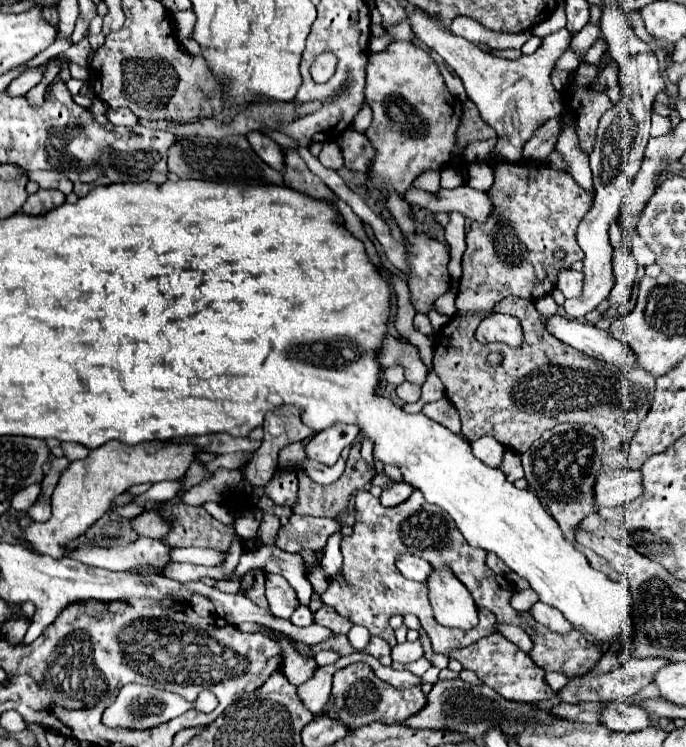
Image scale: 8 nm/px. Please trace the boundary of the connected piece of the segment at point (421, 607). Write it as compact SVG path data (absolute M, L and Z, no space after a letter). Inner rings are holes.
M416 489L404 503L396 507L384 507L376 497L368 491L358 491L356 497L356 521L354 521L354 535L342 539L342 555L344 563L336 577L330 581L330 587L322 593L322 603L332 605L340 615L350 617L356 625L366 627L372 635L384 637L386 641L394 643L394 629L390 629L392 615L412 613L420 619L424 631L430 637L430 643L436 653L450 655L452 651L464 649L478 641L480 637L492 635L498 623L516 625L520 619L520 611L514 611L510 605L512 587L502 581L486 565L486 551L474 549L466 543L466 539L456 531L456 523L448 519L448 513L442 507L430 505L422 493ZM400 555L416 555L426 559L432 567L450 569L470 591L480 609L480 623L472 631L460 629L446 629L434 618L432 607L428 600L428 587L423 583L408 580L398 571L396 559Z

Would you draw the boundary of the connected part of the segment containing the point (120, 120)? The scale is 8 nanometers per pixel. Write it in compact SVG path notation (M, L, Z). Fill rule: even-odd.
M128 107L124 109L108 109L106 111L106 117L112 125L138 125L140 119L136 115L132 115L132 111L128 111Z

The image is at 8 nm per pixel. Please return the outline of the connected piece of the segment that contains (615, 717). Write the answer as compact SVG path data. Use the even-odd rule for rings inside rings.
M608 703L608 707L602 713L602 725L606 725L612 731L642 731L648 727L654 727L652 717L646 713L644 707L632 705L632 703Z

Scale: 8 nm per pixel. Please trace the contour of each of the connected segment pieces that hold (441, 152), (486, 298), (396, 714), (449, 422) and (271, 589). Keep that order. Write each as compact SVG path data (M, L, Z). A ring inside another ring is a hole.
M408 19L396 23L396 27L388 27L386 33L392 37L392 43L381 53L370 52L366 65L364 97L374 113L366 137L376 147L376 157L368 175L374 179L376 189L386 191L394 187L404 195L418 173L424 169L440 169L458 157L460 151L454 135L458 113L454 111L456 99L446 89L436 63L410 43Z
M524 161L524 163L496 163L496 165L492 165L492 169L494 169L494 183L492 183L492 187L490 187L490 191L488 191L488 197L492 199L492 219L488 219L488 223L472 223L470 225L470 231L466 231L466 243L468 243L468 249L466 249L466 253L464 253L464 257L462 257L462 277L460 277L460 289L458 289L458 299L456 299L456 315L466 315L466 313L470 313L470 315L474 315L476 311L480 311L480 313L490 313L492 311L492 307L500 301L500 299L504 299L504 297L508 297L508 295L516 295L516 297L522 297L522 299L532 299L532 301L536 301L536 299L542 299L542 297L546 297L546 295L550 295L554 289L556 289L556 275L562 271L562 269L570 269L572 267L572 263L574 261L578 261L578 259L584 259L584 251L580 249L580 245L578 245L578 241L576 241L576 229L578 229L578 225L580 225L580 219L588 213L588 207L592 207L592 197L590 197L590 193L588 191L584 191L568 173L562 173L562 171L554 171L554 169L550 169L546 163L538 163L538 161ZM556 251L566 251L566 257L564 259L558 259L554 253Z
M354 663L354 665L348 665L348 667L336 671L334 685L332 685L332 697L330 697L330 703L326 705L324 715L338 717L340 721L344 721L352 729L356 729L356 727L368 725L373 721L388 725L404 721L410 715L418 713L424 705L426 705L426 695L422 693L420 687L394 689L388 683L380 681L374 675L372 667L368 667L366 663Z
M440 399L440 401L434 401L434 403L424 405L422 413L428 415L430 419L442 423L450 431L460 433L460 417L458 417L458 411L456 411L456 407L452 407L452 403L448 403L448 399Z
M266 575L266 599L270 603L270 613L282 619L290 619L292 611L296 611L298 597L296 591L288 585L282 575Z

